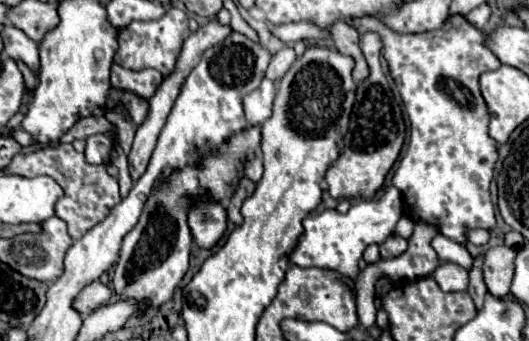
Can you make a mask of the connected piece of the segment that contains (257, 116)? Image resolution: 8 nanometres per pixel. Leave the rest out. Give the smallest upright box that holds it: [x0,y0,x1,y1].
[244,79,276,125]

